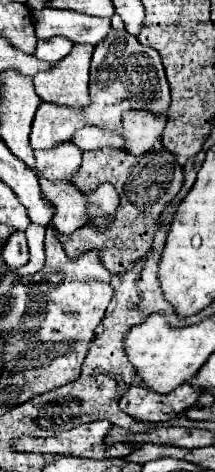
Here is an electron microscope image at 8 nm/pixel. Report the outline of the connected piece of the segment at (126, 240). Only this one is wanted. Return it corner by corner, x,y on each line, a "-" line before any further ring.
99,148
83,152
83,162
79,172
75,174
73,184
81,192
91,192
91,188
109,182
119,192
121,202
113,216
113,222
107,224
107,232
97,232
97,228
87,228
87,230
75,230
71,236
55,232
55,238
61,242
69,258
77,258
89,250
97,250
99,258
103,260
103,266
111,274
123,274
133,262
137,262
149,252
155,228
161,220
161,212
167,208
169,200
173,200
175,194
181,190
183,180
185,180
183,168
179,166
177,158
165,148
161,148
159,152
155,150
145,152
143,156
131,156
127,150
121,148

